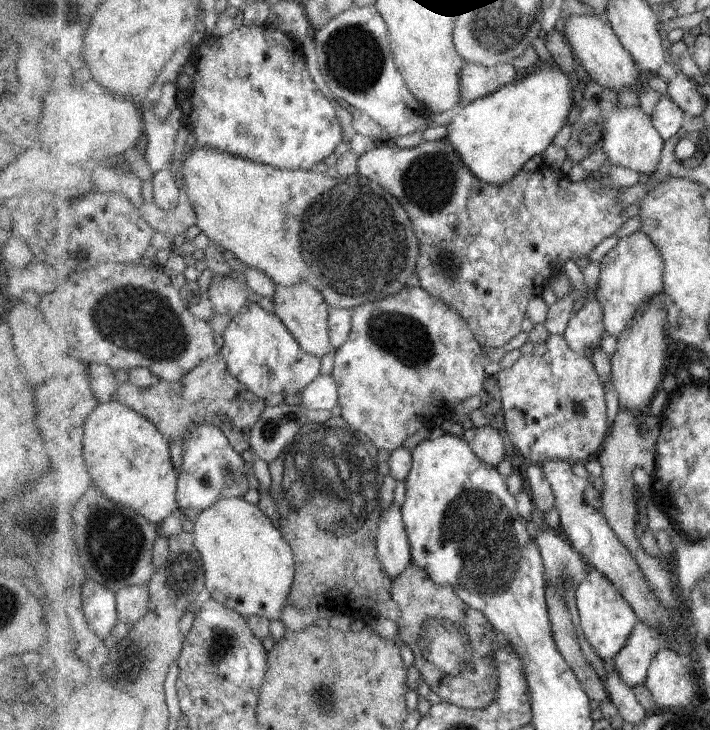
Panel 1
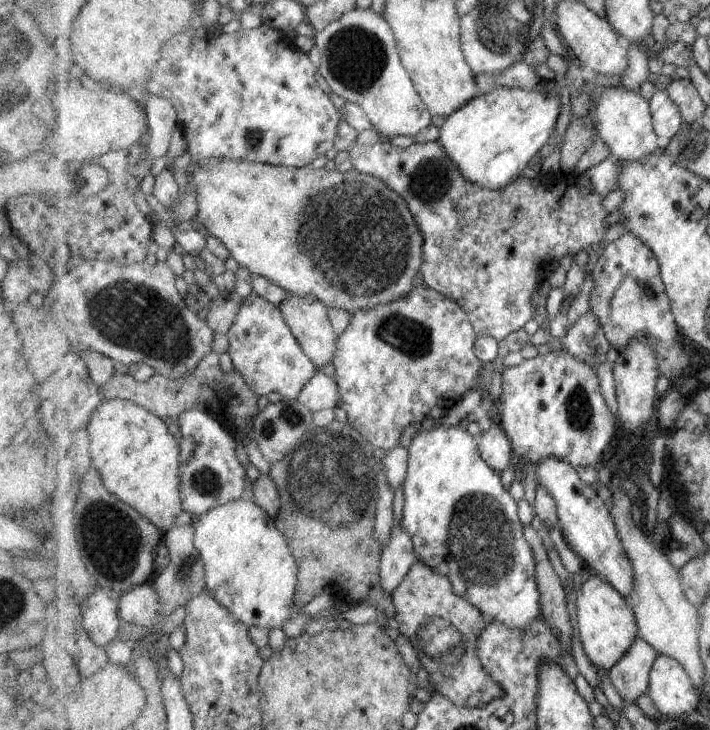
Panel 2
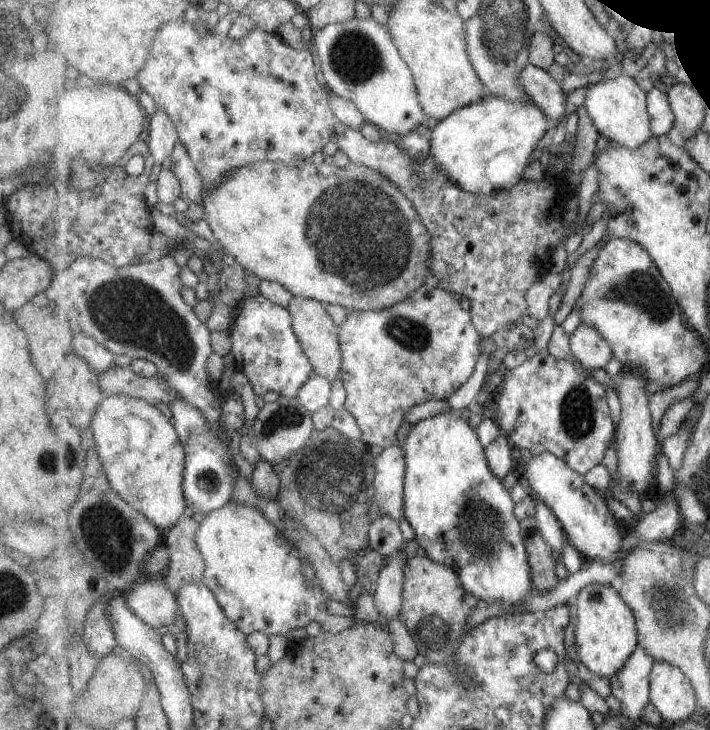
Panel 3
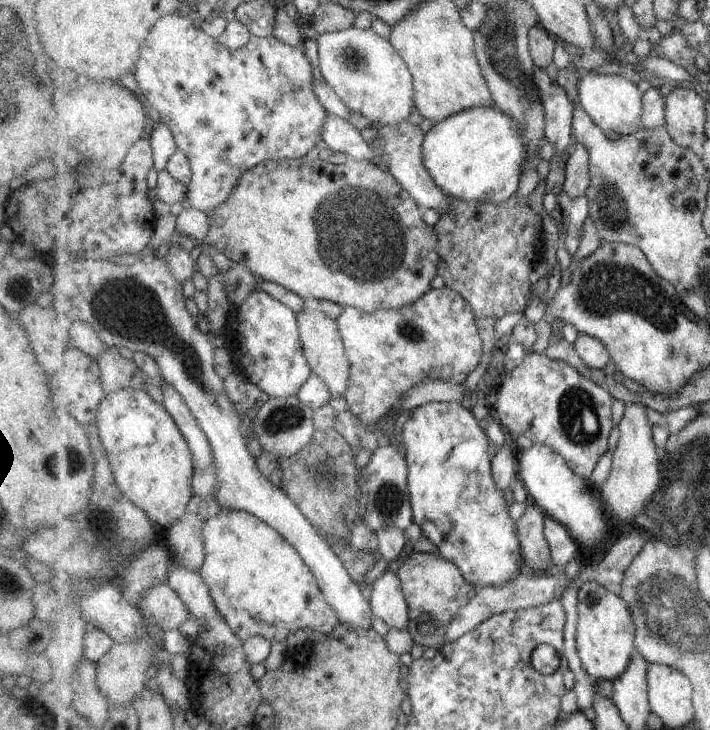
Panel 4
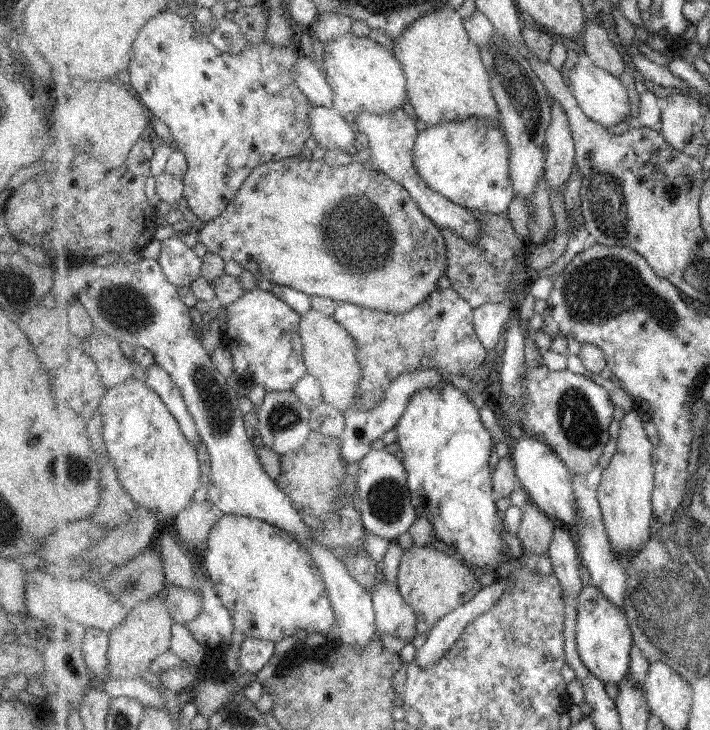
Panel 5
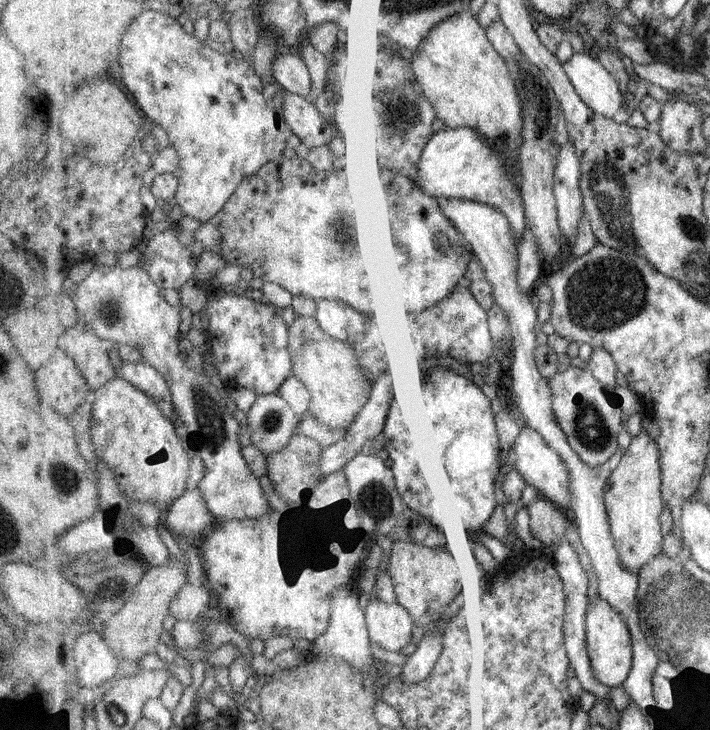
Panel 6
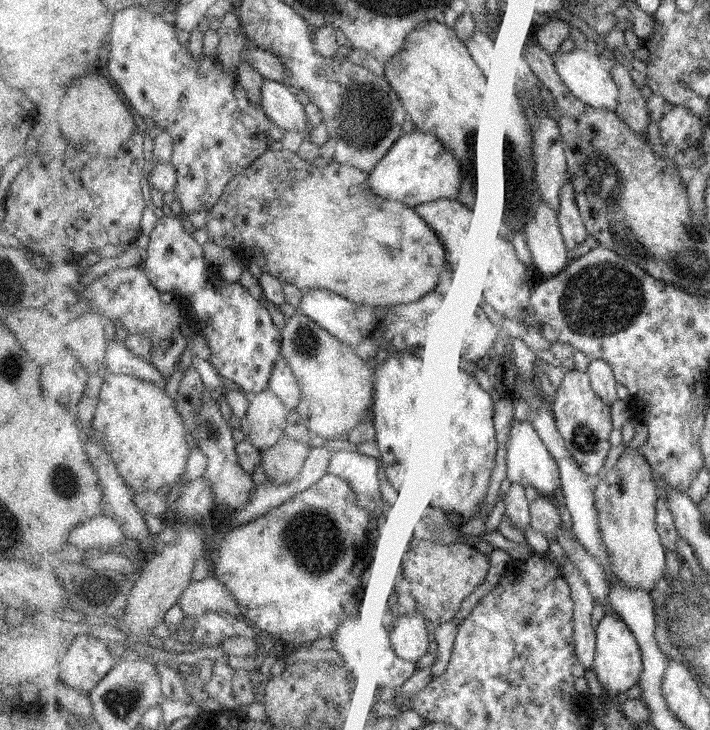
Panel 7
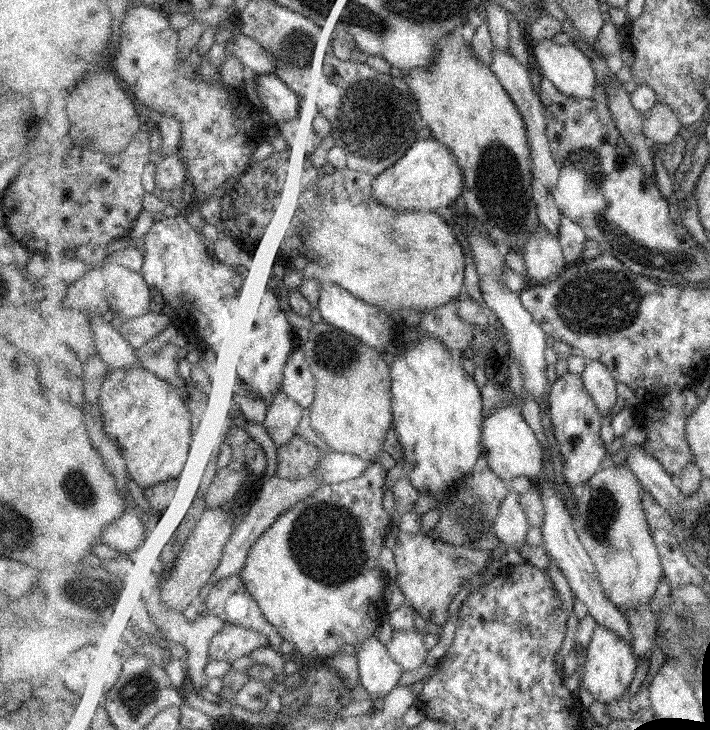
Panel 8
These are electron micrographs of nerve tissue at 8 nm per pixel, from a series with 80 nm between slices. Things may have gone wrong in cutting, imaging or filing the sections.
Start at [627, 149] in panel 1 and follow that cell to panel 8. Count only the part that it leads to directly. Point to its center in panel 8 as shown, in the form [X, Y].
[566, 66]

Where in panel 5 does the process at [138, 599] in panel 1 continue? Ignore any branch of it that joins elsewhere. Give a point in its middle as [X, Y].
[184, 605]

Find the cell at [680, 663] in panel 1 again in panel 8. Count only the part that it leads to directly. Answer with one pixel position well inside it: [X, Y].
[673, 699]

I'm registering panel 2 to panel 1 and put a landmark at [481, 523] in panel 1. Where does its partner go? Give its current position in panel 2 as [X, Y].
[481, 523]

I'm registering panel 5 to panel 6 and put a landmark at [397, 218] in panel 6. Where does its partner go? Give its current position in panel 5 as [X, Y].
[381, 220]

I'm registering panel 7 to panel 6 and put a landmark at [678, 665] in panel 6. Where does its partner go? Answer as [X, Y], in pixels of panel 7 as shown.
[690, 669]

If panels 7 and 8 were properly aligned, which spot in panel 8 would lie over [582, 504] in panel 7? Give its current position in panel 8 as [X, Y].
[577, 504]

